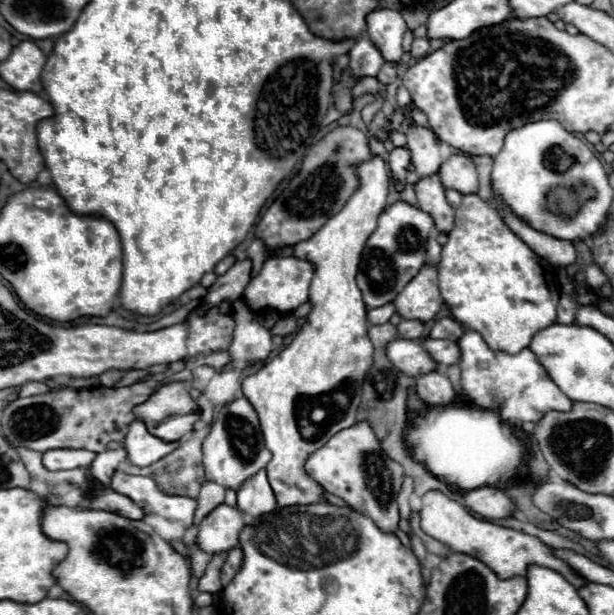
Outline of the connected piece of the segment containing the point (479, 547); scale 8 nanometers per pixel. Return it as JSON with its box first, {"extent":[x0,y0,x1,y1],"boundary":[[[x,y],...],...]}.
{"extent":[418,491,586,587],"boundary":[[[442,491],[424,493],[422,503],[424,505],[422,505],[418,515],[420,515],[420,527],[426,535],[444,543],[450,551],[466,553],[470,557],[478,557],[482,563],[486,563],[490,569],[494,569],[494,573],[498,577],[526,575],[528,565],[536,563],[536,565],[542,565],[542,567],[548,567],[548,569],[554,569],[554,571],[562,573],[576,587],[586,583],[580,577],[574,577],[574,573],[570,573],[570,569],[566,569],[566,565],[562,565],[562,561],[558,561],[552,555],[552,549],[548,545],[544,545],[542,541],[538,541],[538,537],[530,537],[522,531],[508,529],[508,527],[490,523],[486,519],[478,519],[478,517],[470,515],[470,511],[464,505],[446,497]]]}

